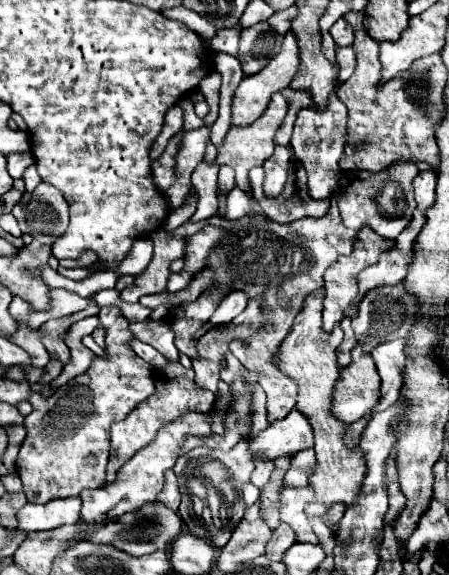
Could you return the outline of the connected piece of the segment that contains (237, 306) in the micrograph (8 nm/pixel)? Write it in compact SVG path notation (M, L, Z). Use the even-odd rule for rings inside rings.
M233 291L227 295L207 323L197 331L194 338L199 339L211 327L228 323L228 321L237 317L240 313L242 313L242 311L244 311L248 301L249 299L242 291Z

